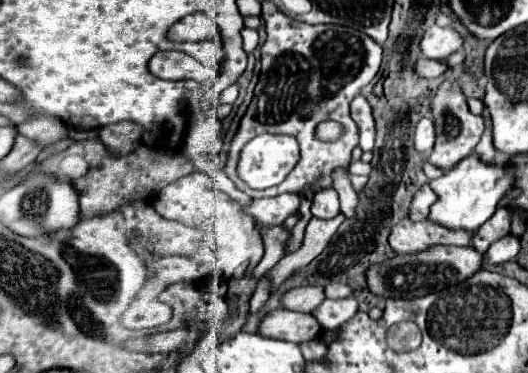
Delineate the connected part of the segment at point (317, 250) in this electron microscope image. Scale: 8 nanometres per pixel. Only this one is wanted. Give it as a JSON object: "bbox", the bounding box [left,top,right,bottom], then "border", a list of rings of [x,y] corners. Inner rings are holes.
{"bbox":[269,214,345,290],"border":[[[339,214],[333,220],[311,218],[311,222],[305,228],[305,238],[303,238],[301,248],[297,252],[291,252],[289,256],[285,256],[275,268],[269,270],[269,278],[273,282],[271,290],[275,290],[293,270],[303,268],[309,264],[309,260],[317,258],[317,254],[321,254],[321,250],[327,246],[329,238],[335,234],[335,230],[341,226],[343,220],[345,220],[343,214]]]}

